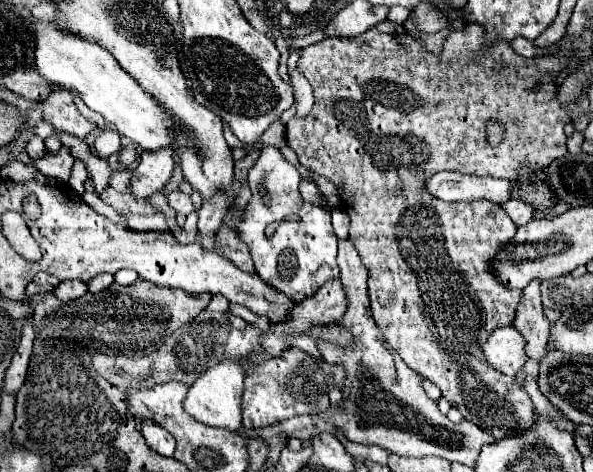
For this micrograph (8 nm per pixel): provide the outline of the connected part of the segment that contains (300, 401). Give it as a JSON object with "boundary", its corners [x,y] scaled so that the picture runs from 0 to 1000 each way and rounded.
{"boundary":[[[487,735],[470,756],[420,778],[413,794],[413,828],[406,845],[410,905],[450,905],[497,879],[548,875],[558,858],[555,807],[562,807],[568,824],[578,824],[582,799],[585,794],[578,775],[531,763],[508,739]]]}

